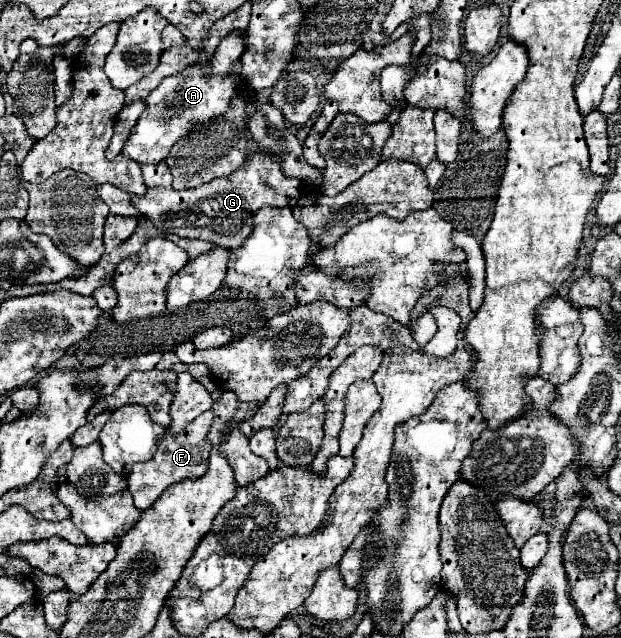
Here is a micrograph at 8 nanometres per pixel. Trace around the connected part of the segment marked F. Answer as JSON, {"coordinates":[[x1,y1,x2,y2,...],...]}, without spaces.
{"coordinates":[[213,410,203,412,197,420,191,420,185,426,185,430,179,432,179,436,169,436,169,432,165,432,165,436,161,438,161,444,157,446,157,452,151,460,133,464,129,478,127,478,127,482,129,482,127,488,133,494,133,500,139,510,147,510,171,484,181,482,185,478,199,478,205,474,207,462,209,462,209,452,213,448,207,438,211,424,213,424]]}

